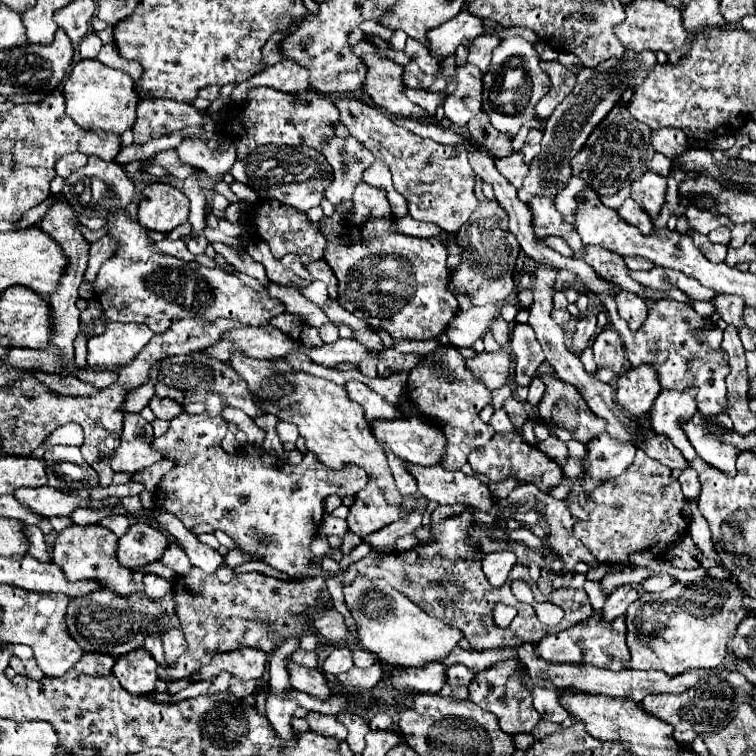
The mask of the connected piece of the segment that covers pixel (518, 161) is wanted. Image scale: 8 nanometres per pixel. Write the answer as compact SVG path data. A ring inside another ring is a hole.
M517 151L517 153L509 155L509 157L499 159L499 161L497 161L497 169L499 169L501 175L503 175L505 179L509 179L509 183L515 185L517 189L521 187L525 175L527 175L527 171L529 171L529 167L523 163L521 151Z

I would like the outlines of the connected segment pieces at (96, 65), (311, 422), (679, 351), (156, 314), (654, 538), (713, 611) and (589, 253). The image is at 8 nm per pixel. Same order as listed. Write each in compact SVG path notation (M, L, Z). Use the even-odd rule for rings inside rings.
M81 59L73 67L63 85L63 95L67 103L67 115L85 129L103 129L121 135L137 121L135 107L139 103L139 95L135 91L133 79L119 69L103 65L97 59Z
M233 351L229 365L235 369L235 373L241 379L247 381L249 389L255 393L257 409L263 413L273 413L283 421L295 423L299 427L299 435L305 437L305 441L307 441L307 449L313 451L325 465L329 465L333 469L341 469L347 463L355 463L367 471L369 481L377 481L377 485L385 493L387 503L403 503L403 497L397 491L391 469L387 465L385 451L373 437L373 433L365 421L365 415L361 411L361 405L357 405L355 401L351 401L347 397L345 387L335 385L327 379L313 377L303 371L285 371L285 373L277 371L277 369L273 369L275 361L255 359L241 351ZM265 383L277 383L281 389L293 387L293 391L283 393L283 397L279 401L271 401L271 399L265 399L259 395L259 391L265 391Z
M657 301L649 309L649 317L641 325L639 331L629 331L627 325L615 325L619 331L627 359L633 367L641 363L649 363L655 367L663 389L685 389L699 387L697 393L697 409L703 415L715 415L725 411L727 387L725 377L729 375L729 365L725 363L725 353L721 349L713 351L709 345L703 345L695 339L695 329L711 325L711 319L701 317L687 303L677 301Z
M125 211L111 213L107 225L109 235L113 235L121 247L109 261L101 265L97 279L93 281L93 289L109 321L143 323L155 333L165 333L173 323L185 317L231 317L243 325L263 325L271 317L285 311L281 301L245 287L235 275L229 275L219 267L167 267L155 263L153 259L141 259L141 255L155 255L151 239L147 239L143 227L137 221L131 221ZM123 251L127 253L123 255Z
M637 451L633 465L619 477L607 479L593 491L583 491L581 479L571 481L573 491L563 499L577 523L571 535L577 537L597 561L613 561L623 565L649 565L649 559L661 559L667 549L687 535L691 519L683 515L687 499L671 469L657 463L645 451Z
M675 581L665 593L645 593L633 601L625 613L627 623L627 645L631 651L629 669L659 669L667 675L679 675L691 667L719 667L729 657L727 643L735 637L737 625L749 609L743 607L745 591L731 581L699 581L681 583Z
M589 245L585 251L581 251L581 255L573 255L577 259L583 259L585 263L589 263L603 279L613 281L615 285L619 285L621 289L629 289L633 293L637 293L639 297L647 299L645 287L641 283L637 283L635 279L631 279L629 275L629 267L625 265L623 257L605 249L605 247L597 247L597 245Z

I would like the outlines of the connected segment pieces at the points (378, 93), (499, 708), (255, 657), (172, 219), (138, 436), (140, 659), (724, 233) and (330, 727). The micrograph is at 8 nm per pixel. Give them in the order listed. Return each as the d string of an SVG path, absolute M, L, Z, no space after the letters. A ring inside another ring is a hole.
M363 55L369 75L365 79L365 91L381 107L385 113L393 117L407 117L407 119L431 119L431 115L407 99L405 85L403 85L403 65L397 65L389 59L381 59L377 55Z
M505 659L485 671L479 671L473 679L473 683L469 683L469 701L477 703L479 707L491 711L497 715L499 725L505 733L515 735L515 733L531 733L531 729L539 723L541 715L537 713L537 709L533 707L531 701L531 693L525 685L525 673L521 669L521 661L519 659Z
M241 647L237 651L215 655L211 663L201 667L201 675L203 679L207 679L219 675L221 671L227 671L239 677L241 681L247 681L247 679L259 679L265 673L265 667L267 667L267 653L251 647Z
M149 183L139 201L139 223L147 229L169 233L189 215L189 199L173 185Z
M127 413L121 445L113 455L113 469L141 471L161 459L163 455L153 449L153 425L145 421L139 413Z
M139 647L127 653L125 657L117 659L113 667L113 675L129 693L145 695L155 691L155 681L157 681L155 669L157 669L155 659L143 647Z
M719 227L719 229L715 229L715 231L709 233L709 239L711 239L713 243L729 245L729 241L731 241L731 231L729 231L727 227Z
M309 713L305 717L305 721L309 723L309 729L321 735L331 735L339 741L344 741L347 736L347 729L341 725L337 718L330 715L317 715L317 713Z

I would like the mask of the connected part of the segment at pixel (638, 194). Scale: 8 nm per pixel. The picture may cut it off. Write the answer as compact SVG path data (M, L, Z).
M647 171L631 187L633 187L631 199L635 199L645 211L649 211L649 215L653 215L653 219L657 219L663 199L665 199L667 179L655 171Z

